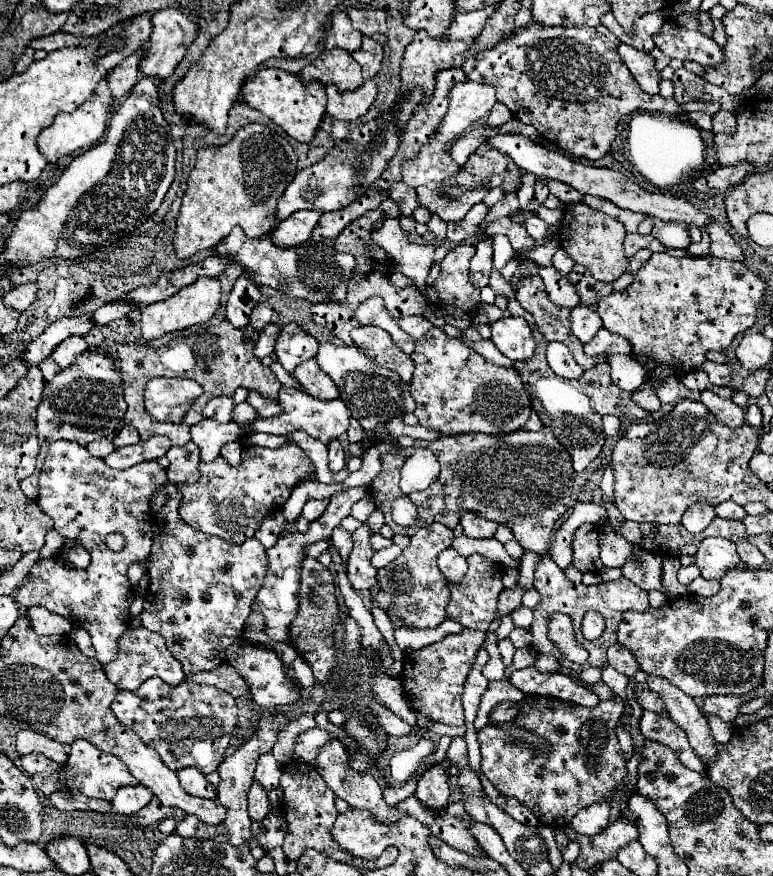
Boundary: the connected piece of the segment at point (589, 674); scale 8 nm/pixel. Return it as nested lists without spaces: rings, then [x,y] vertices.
[[[564,668],[564,672],[570,672],[574,676],[580,676],[584,682],[590,682],[590,684],[602,682],[602,670],[600,668],[588,668],[588,670],[582,670],[582,672],[574,672],[570,668]]]

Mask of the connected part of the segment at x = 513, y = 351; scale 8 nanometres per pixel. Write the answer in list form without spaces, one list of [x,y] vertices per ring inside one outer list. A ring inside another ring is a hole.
[[[500,318],[492,326],[492,342],[510,360],[528,360],[536,350],[536,340],[524,318]]]

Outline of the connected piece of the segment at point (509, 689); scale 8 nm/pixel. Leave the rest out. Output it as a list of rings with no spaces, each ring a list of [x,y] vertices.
[[[500,680],[500,682],[490,682],[488,684],[488,692],[482,696],[482,702],[480,702],[480,710],[474,721],[474,727],[476,730],[482,729],[487,725],[487,715],[490,714],[490,710],[502,702],[502,700],[510,700],[510,702],[520,702],[524,698],[524,694],[520,690],[516,690],[508,680]]]

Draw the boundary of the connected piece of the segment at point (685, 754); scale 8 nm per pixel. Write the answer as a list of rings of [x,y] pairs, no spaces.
[[[646,710],[640,718],[640,732],[648,740],[668,746],[680,758],[680,762],[690,770],[698,770],[700,774],[706,774],[706,768],[692,752],[686,734],[680,730],[680,726],[672,724],[672,718],[668,714],[652,714]]]

